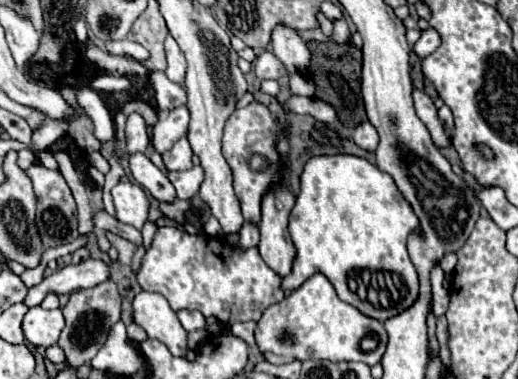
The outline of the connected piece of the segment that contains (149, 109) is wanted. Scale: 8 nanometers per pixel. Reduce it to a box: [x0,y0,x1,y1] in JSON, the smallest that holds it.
[124,99,158,138]

